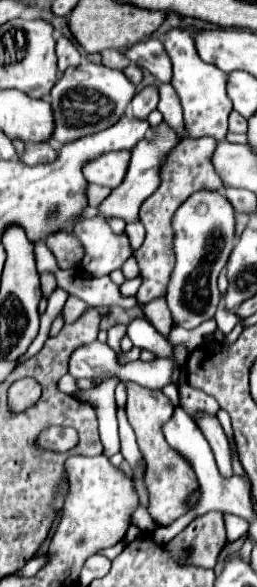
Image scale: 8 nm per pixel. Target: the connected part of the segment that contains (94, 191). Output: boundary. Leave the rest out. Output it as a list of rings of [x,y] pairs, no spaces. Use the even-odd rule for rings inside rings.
[[[87,184],[87,202],[89,206],[97,206],[103,198],[109,196],[109,188],[105,186],[97,186],[97,184]]]

